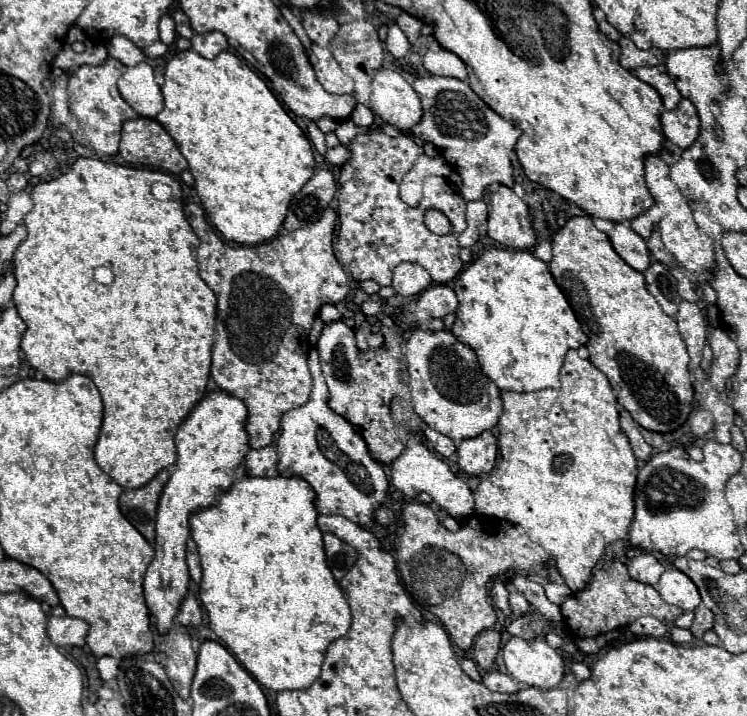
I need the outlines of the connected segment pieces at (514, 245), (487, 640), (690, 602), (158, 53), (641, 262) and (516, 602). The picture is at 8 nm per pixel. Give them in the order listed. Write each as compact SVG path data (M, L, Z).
M500 186L490 194L486 232L498 244L514 250L528 250L536 237L526 204L510 190Z
M490 628L490 630L482 630L476 638L476 644L474 644L474 662L484 668L484 670L490 670L498 652L502 648L502 632Z
M668 568L660 576L656 590L666 604L674 604L674 606L682 608L684 612L692 612L702 602L700 594L698 594L696 586L690 582L690 578L676 568Z
M154 42L154 44L150 44L148 48L144 48L144 56L146 58L160 58L163 57L168 51L168 46L164 44L164 42Z
M614 222L614 228L608 232L612 248L636 270L644 270L650 264L646 240L634 232L626 222Z
M512 592L510 598L508 598L508 606L510 606L510 612L512 614L526 614L530 610L530 602L526 602L526 598L518 592Z

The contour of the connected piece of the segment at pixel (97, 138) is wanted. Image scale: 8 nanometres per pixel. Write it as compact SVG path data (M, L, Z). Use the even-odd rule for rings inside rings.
M108 60L102 66L80 66L70 78L70 110L80 120L82 130L90 144L102 154L118 152L122 124L128 118L134 118L136 112L126 104L116 88L118 76L124 72L124 66L118 60Z

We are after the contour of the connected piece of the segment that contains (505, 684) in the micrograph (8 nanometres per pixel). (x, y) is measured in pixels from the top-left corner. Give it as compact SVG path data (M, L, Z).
M488 672L488 676L484 678L486 688L490 688L492 692L506 692L506 694L516 694L520 690L518 682L514 678L510 678L510 674L502 674L502 672Z

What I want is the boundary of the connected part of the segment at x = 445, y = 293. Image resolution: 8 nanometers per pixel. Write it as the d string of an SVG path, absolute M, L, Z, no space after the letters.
M434 284L422 292L414 304L414 320L420 326L428 326L432 318L444 318L448 312L456 312L458 298L450 286Z

